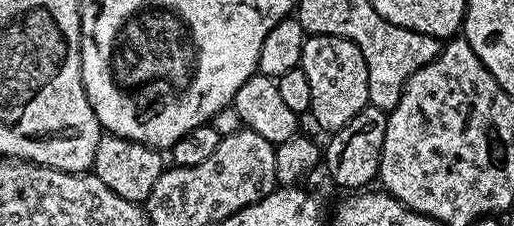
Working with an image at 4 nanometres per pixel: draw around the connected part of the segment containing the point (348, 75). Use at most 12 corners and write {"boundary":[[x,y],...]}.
{"boundary":[[307,36],[300,68],[312,86],[309,116],[344,127],[370,104],[356,43]]}

